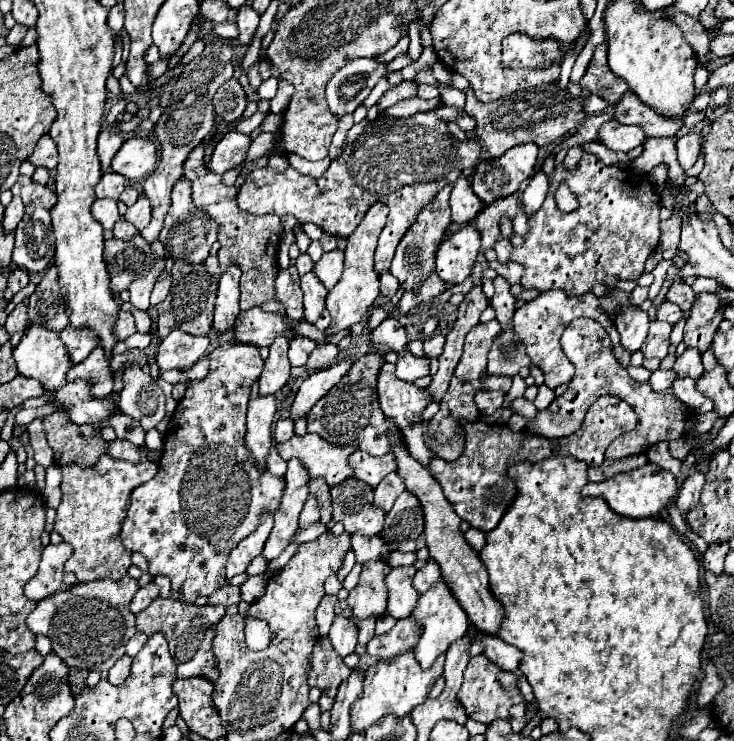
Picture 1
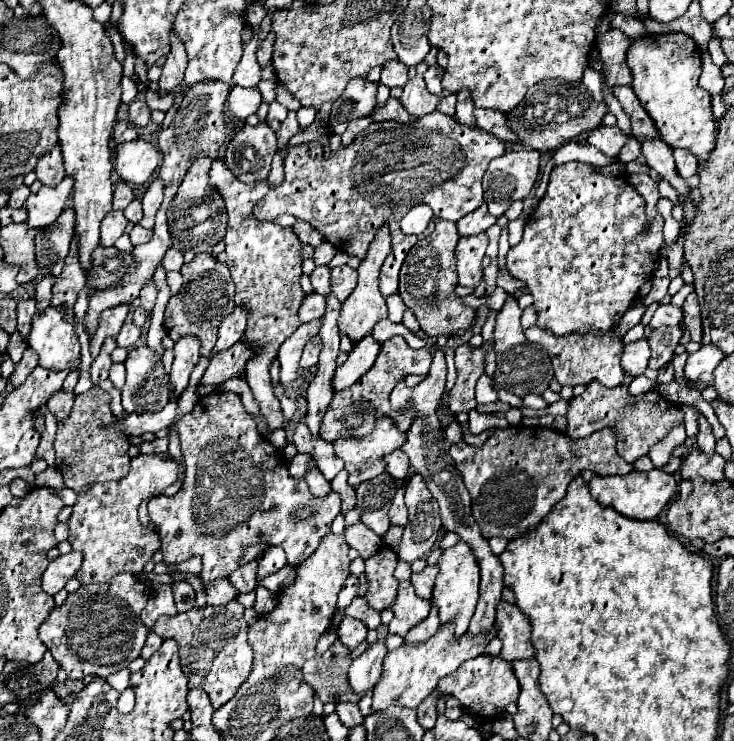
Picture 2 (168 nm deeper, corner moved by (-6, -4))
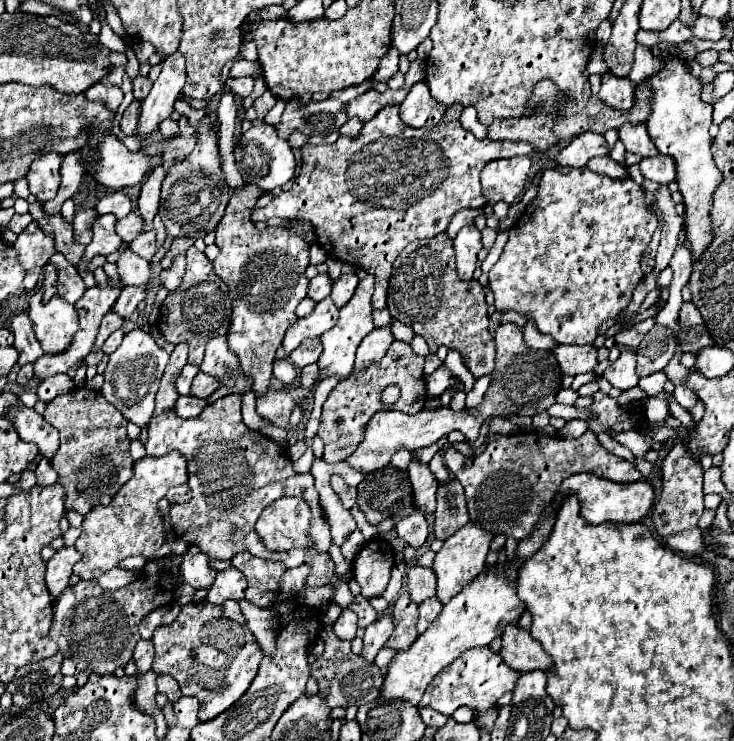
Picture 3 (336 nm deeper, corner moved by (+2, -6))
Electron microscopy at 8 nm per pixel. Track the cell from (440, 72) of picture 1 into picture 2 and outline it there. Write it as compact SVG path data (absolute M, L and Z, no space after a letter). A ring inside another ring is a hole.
M462 90L458 94L458 104L456 104L456 118L462 124L474 124L474 102L468 90Z

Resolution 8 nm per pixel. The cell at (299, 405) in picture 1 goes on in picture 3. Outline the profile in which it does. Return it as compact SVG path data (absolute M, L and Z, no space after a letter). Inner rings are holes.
M390 326L374 328L358 346L354 370L362 370L364 366L376 364L382 358L382 354L386 354L392 340L394 340L394 336L390 332Z

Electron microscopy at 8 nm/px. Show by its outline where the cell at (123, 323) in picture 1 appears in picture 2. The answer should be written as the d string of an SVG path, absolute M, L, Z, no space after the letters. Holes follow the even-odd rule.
M126 322L126 324L122 326L122 330L120 330L116 342L118 342L118 346L130 350L130 348L136 346L138 338L140 338L140 328L138 328L134 322Z

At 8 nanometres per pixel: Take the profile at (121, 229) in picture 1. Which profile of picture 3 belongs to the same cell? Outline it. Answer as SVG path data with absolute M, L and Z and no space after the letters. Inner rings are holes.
M154 230L138 234L138 236L130 242L130 250L136 252L138 256L154 256L154 252L156 252L156 244L154 244L154 236L152 236L152 232L154 232Z

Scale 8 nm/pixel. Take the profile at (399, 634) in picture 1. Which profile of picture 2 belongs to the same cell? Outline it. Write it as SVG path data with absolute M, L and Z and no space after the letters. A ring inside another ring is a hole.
M432 604L428 618L426 618L426 620L422 620L420 624L416 624L416 626L406 634L404 642L406 642L406 644L412 644L412 642L424 642L424 640L428 640L430 636L434 636L438 628L440 628L438 608L434 608L434 604Z

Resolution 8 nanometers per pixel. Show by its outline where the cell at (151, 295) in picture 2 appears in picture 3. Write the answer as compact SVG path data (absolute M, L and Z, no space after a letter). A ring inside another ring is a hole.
M130 250L118 258L118 274L126 286L146 286L150 282L148 262Z

